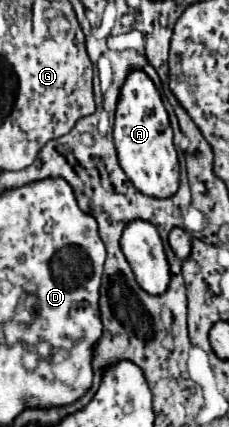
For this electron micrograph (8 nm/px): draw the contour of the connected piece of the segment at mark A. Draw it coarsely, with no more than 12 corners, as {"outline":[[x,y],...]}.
{"outline":[[142,69],[120,89],[114,147],[138,191],[172,197],[178,153]]}

